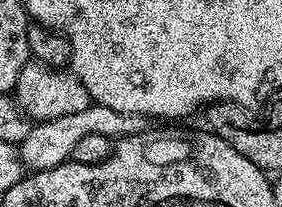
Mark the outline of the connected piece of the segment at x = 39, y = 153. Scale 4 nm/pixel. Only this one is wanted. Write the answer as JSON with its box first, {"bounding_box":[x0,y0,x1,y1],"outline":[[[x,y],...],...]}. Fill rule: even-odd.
{"bounding_box":[18,104,145,171],"outline":[[[92,104],[89,108],[85,108],[85,112],[73,112],[69,116],[57,116],[57,120],[34,123],[29,136],[25,136],[25,140],[18,143],[19,158],[28,171],[52,170],[70,159],[73,148],[80,140],[85,140],[85,136],[105,136],[118,140],[126,138],[128,134],[144,133],[143,125],[145,119],[142,114],[113,112],[113,108]]]}

